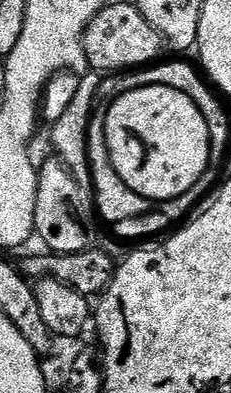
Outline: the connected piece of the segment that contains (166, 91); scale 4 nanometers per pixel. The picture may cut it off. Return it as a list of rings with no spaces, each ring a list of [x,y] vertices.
[[[164,85],[137,87],[119,97],[119,99],[104,112],[104,144],[105,143],[106,151],[110,154],[110,159],[108,159],[109,166],[116,169],[116,173],[122,178],[124,185],[128,185],[128,189],[140,193],[140,197],[151,201],[157,201],[157,199],[166,199],[165,201],[181,200],[183,198],[181,195],[188,194],[189,191],[205,177],[206,170],[209,169],[210,165],[212,166],[212,144],[208,137],[208,121],[204,121],[204,113],[200,113],[196,101],[192,101],[192,97],[188,97],[188,93],[180,93],[180,89],[172,89]]]

